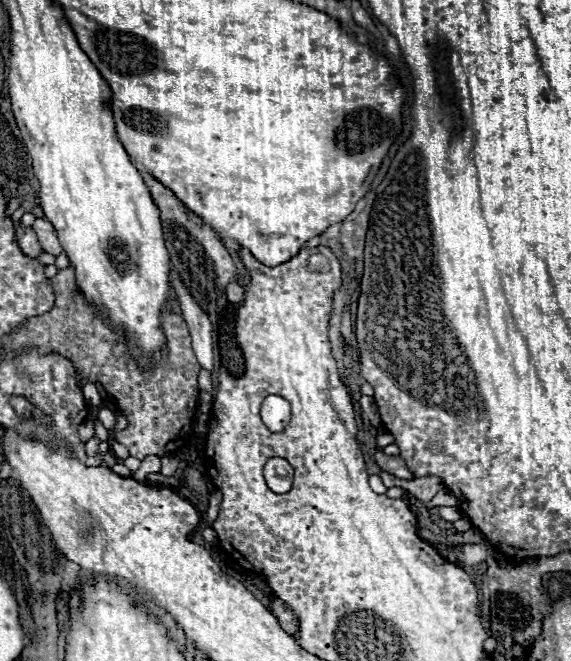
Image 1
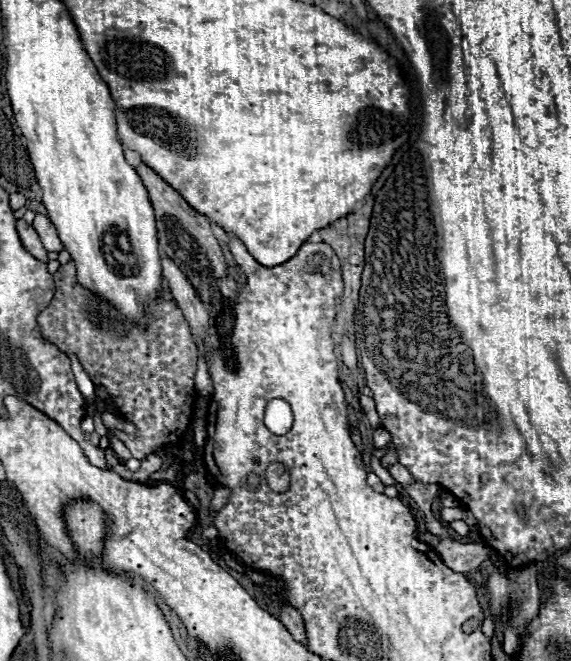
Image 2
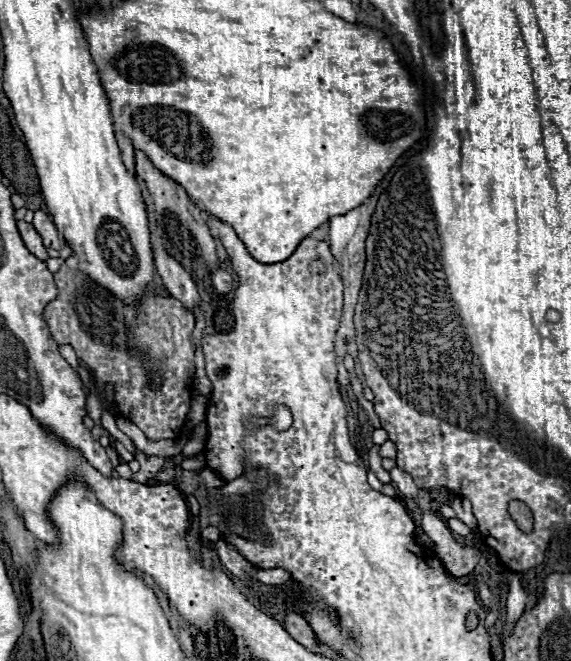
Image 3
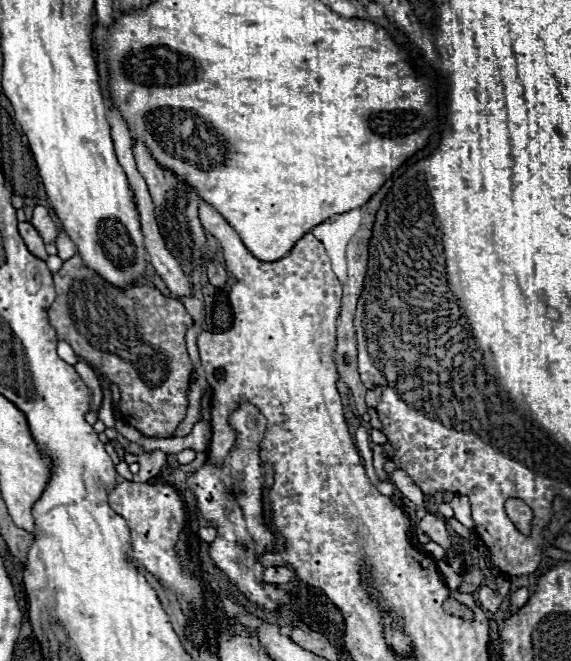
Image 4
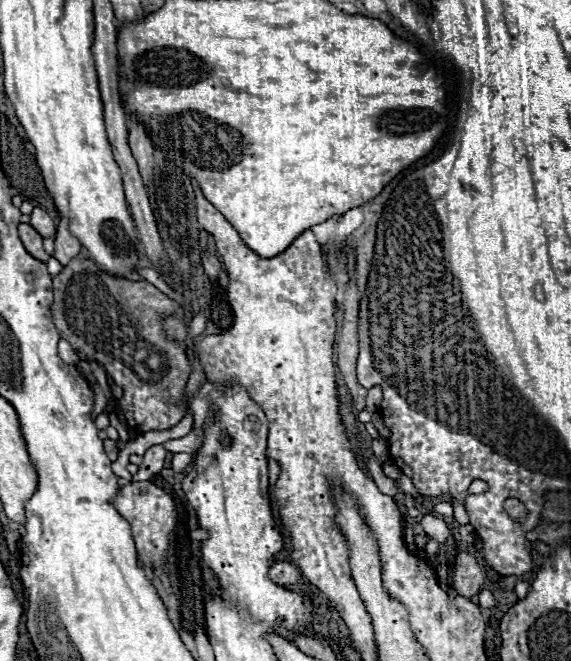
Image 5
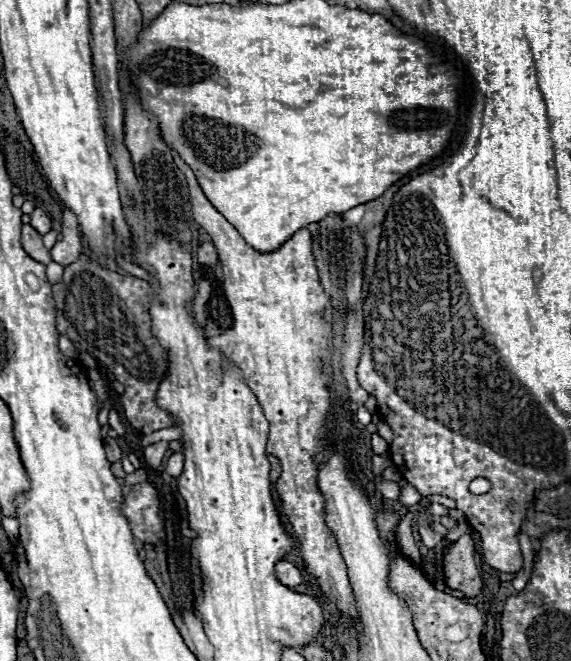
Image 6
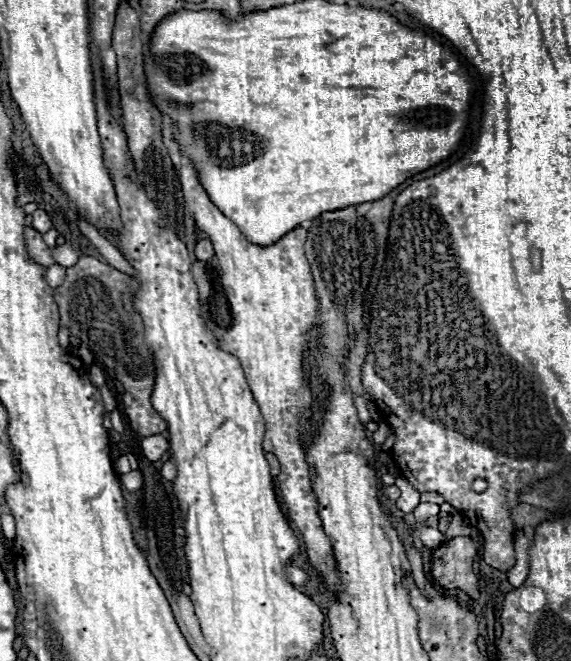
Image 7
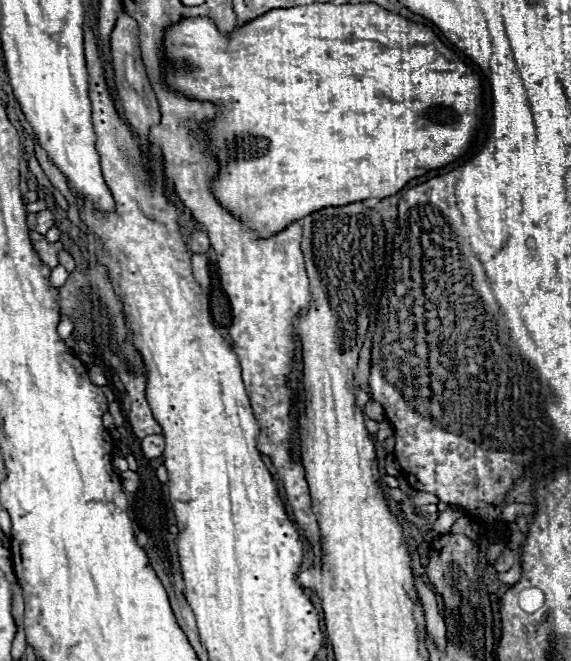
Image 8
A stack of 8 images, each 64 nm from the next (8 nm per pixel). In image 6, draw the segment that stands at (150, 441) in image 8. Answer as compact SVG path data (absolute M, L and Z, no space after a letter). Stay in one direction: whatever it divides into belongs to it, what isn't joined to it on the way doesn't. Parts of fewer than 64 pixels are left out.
M156 442L156 444L150 444L144 448L144 458L146 458L146 464L148 468L156 470L160 464L162 464L162 458L168 450L168 442Z

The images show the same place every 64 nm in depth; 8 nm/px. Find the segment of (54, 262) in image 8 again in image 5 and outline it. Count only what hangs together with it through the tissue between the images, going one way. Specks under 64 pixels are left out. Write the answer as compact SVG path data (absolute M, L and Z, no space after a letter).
M20 224L20 226L18 226L18 232L20 232L20 240L24 242L26 250L28 250L34 258L38 258L38 260L42 260L42 262L48 262L50 254L46 254L44 248L42 248L42 236L40 236L30 224Z

